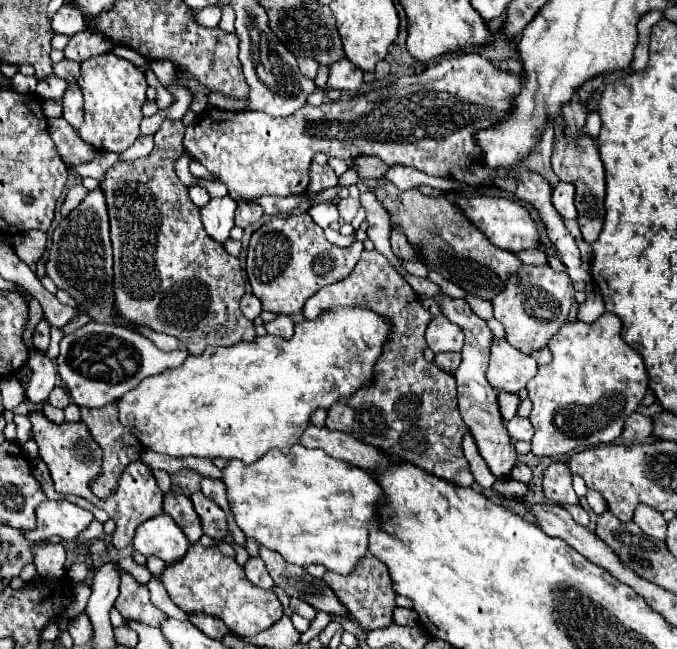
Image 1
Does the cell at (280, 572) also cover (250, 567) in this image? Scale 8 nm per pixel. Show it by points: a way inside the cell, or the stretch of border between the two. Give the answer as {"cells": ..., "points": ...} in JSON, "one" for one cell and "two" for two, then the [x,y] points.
{"cells":"two","points":[[259,556],[265,563],[276,585]]}

